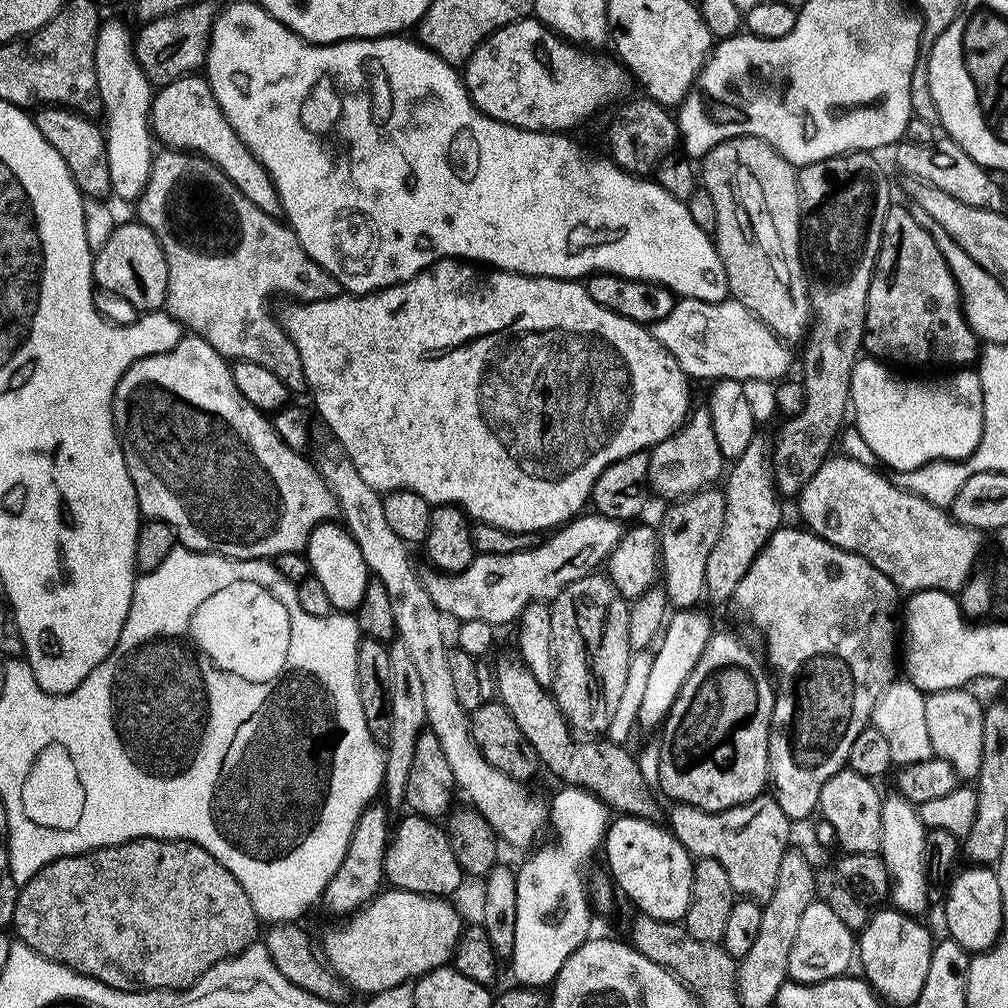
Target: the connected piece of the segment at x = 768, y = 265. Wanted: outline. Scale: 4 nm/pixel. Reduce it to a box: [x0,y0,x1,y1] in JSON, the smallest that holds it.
[702,136,812,341]

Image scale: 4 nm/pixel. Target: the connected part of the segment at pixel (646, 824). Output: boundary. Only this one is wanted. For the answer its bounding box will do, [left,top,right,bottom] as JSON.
[602,815,694,922]

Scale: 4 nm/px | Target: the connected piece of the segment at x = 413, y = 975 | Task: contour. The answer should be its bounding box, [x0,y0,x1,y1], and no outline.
[322,890,462,994]

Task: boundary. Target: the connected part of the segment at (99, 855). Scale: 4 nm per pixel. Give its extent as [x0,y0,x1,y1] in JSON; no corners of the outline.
[11,836,262,992]

